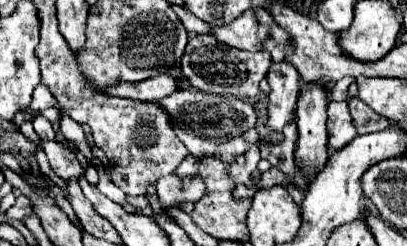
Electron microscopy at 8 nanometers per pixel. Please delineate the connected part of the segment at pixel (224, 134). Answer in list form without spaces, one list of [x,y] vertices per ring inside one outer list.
[[[179,89],[167,99],[161,99],[159,105],[163,105],[163,111],[167,111],[167,115],[171,115],[171,127],[175,135],[183,141],[183,145],[195,157],[213,155],[217,145],[231,141],[233,137],[241,137],[245,131],[249,131],[257,123],[255,105],[249,101],[237,99],[233,95],[223,97],[223,95],[213,95],[203,91]]]

